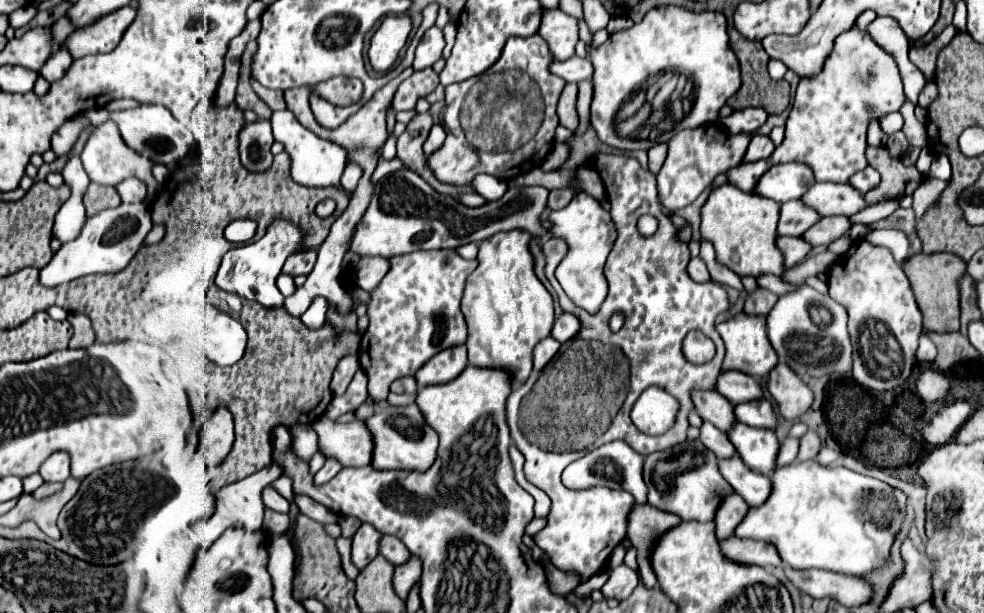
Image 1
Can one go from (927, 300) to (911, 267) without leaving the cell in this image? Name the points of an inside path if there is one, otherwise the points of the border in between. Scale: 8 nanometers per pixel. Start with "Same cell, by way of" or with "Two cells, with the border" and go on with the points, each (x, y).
Same cell, by way of (925, 284)

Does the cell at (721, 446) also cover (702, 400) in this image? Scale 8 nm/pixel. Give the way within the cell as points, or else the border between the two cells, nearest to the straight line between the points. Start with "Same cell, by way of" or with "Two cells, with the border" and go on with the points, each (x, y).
Two cells, with the border (704, 421), (712, 423), (714, 426), (716, 426), (716, 428), (718, 428), (718, 430), (721, 430), (722, 432), (725, 432), (728, 435)

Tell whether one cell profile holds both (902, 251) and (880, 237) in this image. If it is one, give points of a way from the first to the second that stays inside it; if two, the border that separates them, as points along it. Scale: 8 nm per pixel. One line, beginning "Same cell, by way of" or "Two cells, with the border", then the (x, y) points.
Same cell, by way of (892, 240)

